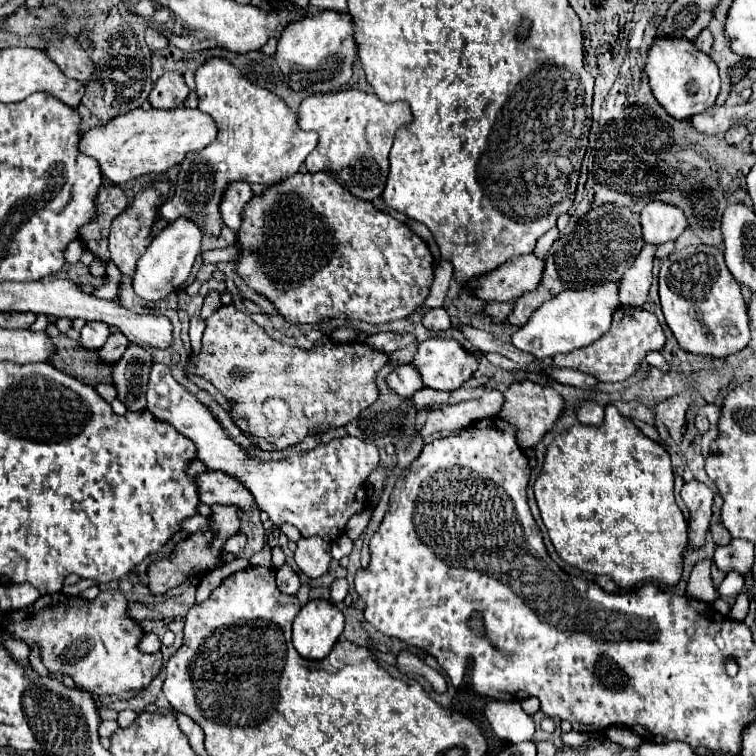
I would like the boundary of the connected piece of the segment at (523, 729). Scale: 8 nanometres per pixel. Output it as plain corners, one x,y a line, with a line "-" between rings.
491,701
485,707
485,717
489,719
495,735
509,743
529,741
535,733
535,723
531,715
527,715
519,703

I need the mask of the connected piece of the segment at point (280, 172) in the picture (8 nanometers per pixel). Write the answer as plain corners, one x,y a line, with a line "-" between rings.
209,59
195,71
199,111
209,113
217,125
217,139
197,153
189,153
179,167
177,187
169,197
161,215
173,223
177,217
189,217
197,221
203,233
219,237
221,221
221,197
229,181
259,183
265,187
277,185
283,179
295,175
305,157
317,145
317,133
301,131
297,115
275,93
249,83
241,73
225,59

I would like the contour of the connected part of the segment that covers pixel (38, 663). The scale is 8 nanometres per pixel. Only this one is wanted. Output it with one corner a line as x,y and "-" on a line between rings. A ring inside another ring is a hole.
33,647
30,649
29,660
31,666
41,675
41,677
55,677
51,675
47,668
43,665
41,659
40,649
38,647

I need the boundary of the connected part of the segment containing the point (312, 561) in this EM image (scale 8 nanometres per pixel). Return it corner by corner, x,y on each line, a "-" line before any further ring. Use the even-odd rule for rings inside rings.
321,537
299,539
295,549
295,563
307,577
321,577
331,563
331,545

